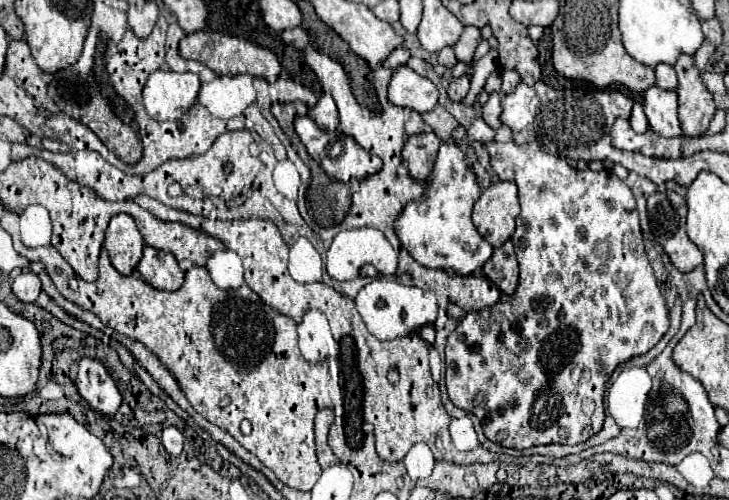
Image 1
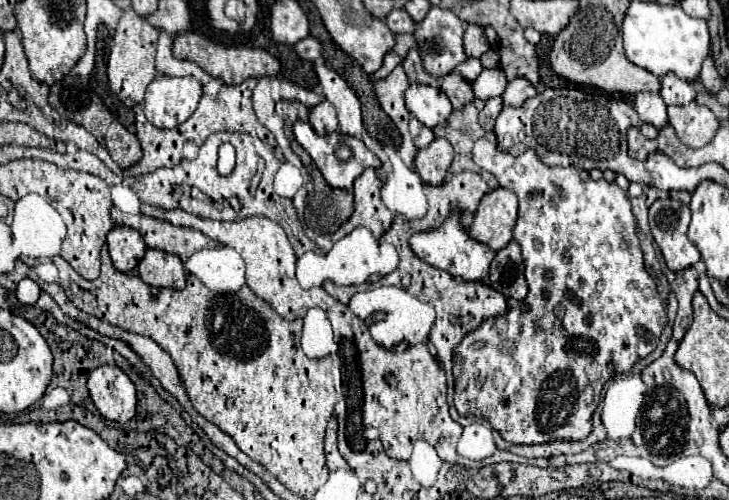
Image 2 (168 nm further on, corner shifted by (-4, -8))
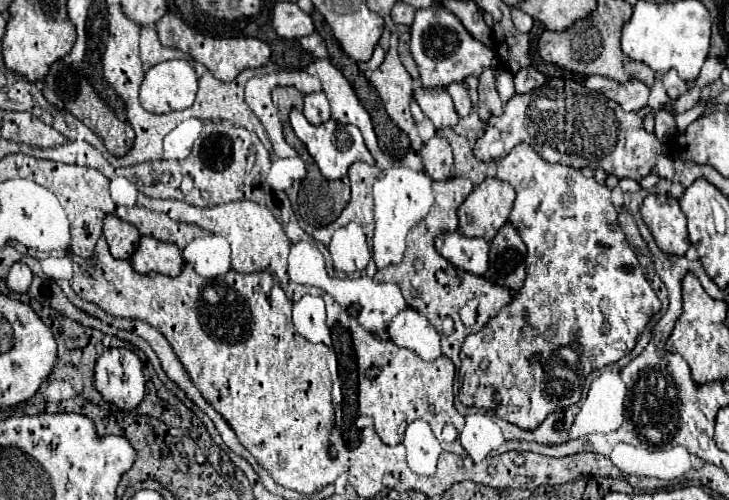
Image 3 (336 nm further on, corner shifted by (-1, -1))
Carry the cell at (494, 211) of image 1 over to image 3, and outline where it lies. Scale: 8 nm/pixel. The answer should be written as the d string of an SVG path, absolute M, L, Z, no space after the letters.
M484 179L458 207L458 225L462 235L492 241L498 229L508 221L514 197L516 193L510 183Z

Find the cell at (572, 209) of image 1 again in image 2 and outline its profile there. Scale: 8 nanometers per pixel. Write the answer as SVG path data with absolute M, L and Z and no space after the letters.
M479 138L473 148L473 162L481 166L483 170L491 172L503 188L511 188L519 198L519 218L517 226L513 230L513 238L519 242L523 250L523 264L525 264L525 278L529 282L529 296L523 300L523 308L511 308L505 318L489 318L485 320L477 330L469 332L461 344L455 348L453 354L453 376L455 376L455 408L461 416L477 416L485 418L493 430L501 434L505 442L511 444L547 444L553 440L583 440L593 430L593 412L599 404L599 394L603 384L623 372L629 372L631 366L651 354L661 338L663 326L667 322L667 310L665 304L657 292L655 280L647 274L643 264L643 252L637 238L637 222L631 210L631 200L627 190L623 190L617 182L601 180L579 180L579 170L573 166L547 166L539 160L535 150L527 150L521 156L511 156L503 150L499 150L493 142L487 138Z

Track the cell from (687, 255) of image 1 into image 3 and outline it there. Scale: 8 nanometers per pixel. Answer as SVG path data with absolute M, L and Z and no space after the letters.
M668 193L648 195L640 207L640 213L664 253L684 255L688 251L690 239L686 231L686 215L674 197Z

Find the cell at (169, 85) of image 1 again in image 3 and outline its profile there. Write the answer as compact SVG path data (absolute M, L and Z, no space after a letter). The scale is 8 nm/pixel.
M172 59L150 67L140 85L140 103L150 113L182 111L194 103L198 77L192 63Z

